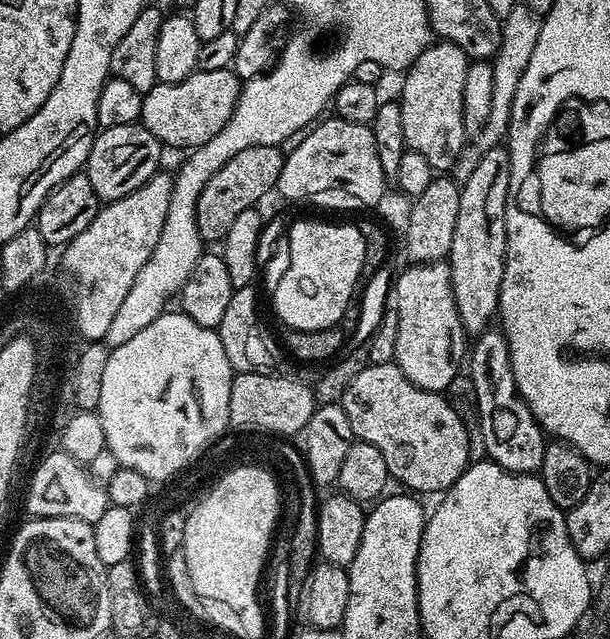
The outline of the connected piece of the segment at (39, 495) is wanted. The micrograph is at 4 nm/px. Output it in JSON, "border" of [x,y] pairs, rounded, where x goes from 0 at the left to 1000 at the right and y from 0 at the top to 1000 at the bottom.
{"border":[[[103,704],[82,707],[56,732],[49,765],[43,770],[43,808],[72,811],[131,811],[146,820],[164,817],[170,798],[182,793],[174,765],[154,750],[126,717]]]}

